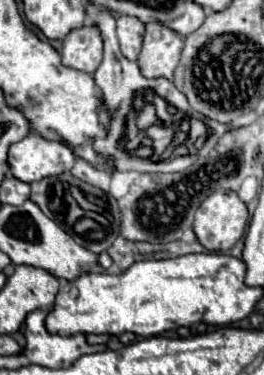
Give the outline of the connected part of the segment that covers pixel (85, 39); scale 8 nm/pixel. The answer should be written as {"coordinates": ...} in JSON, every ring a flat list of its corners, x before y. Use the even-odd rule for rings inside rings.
{"coordinates":[[81,27,71,31,63,41,63,65,85,73,95,73,103,57,103,41,97,27]]}

